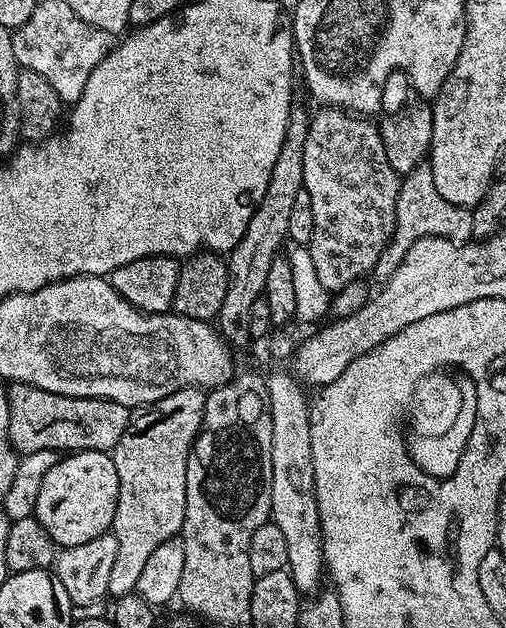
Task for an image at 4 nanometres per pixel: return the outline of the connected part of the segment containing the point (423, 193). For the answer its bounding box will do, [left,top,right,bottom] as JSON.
[374,164,473,283]

